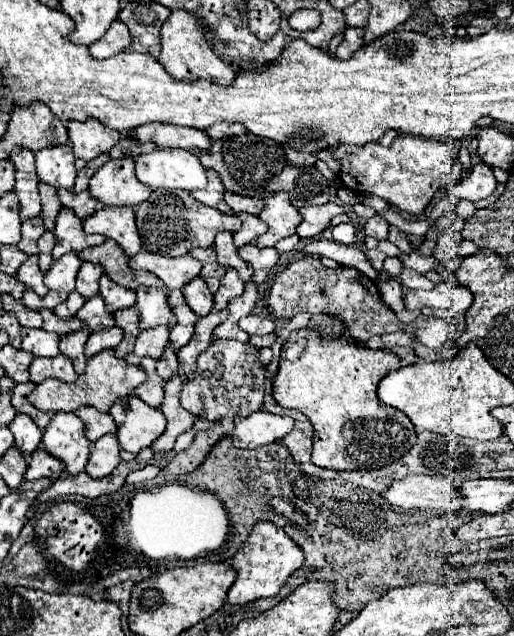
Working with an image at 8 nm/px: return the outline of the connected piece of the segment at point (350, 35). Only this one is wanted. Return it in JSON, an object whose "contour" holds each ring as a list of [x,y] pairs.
{"contour":[[[347,28],[345,30],[345,34],[343,34],[343,40],[341,40],[341,44],[337,46],[337,50],[335,50],[335,56],[339,58],[339,60],[347,60],[347,58],[351,58],[359,48],[363,46],[363,28]]]}

